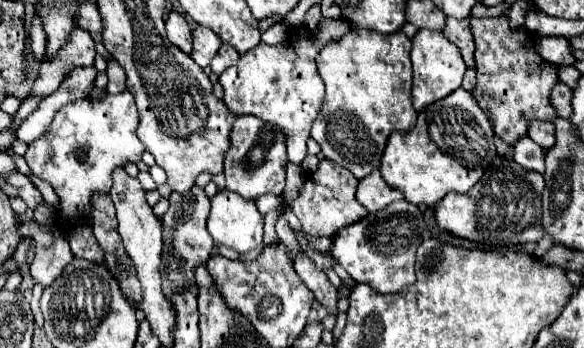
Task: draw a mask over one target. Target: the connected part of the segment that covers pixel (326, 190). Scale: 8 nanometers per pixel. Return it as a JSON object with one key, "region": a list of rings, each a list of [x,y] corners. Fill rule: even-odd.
{"region":[[[323,158],[319,162],[317,172],[307,174],[301,194],[295,198],[295,202],[289,208],[301,220],[301,226],[307,234],[331,238],[337,234],[339,228],[355,224],[367,216],[365,208],[355,198],[355,188],[357,188],[357,178],[347,168],[341,168],[339,164],[333,164],[331,160]]]}

